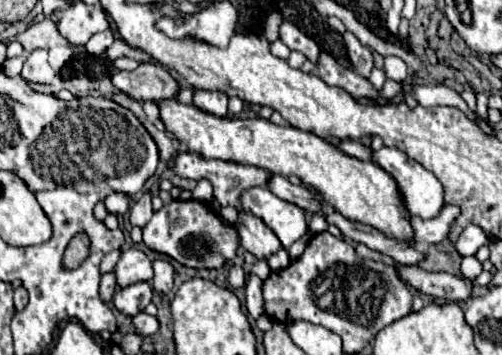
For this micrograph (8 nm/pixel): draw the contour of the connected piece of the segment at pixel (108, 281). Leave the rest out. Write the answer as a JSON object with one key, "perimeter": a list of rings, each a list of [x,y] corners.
{"perimeter":[[[114,272],[102,274],[102,280],[100,280],[100,296],[102,296],[102,300],[110,302],[114,290],[116,290],[116,276],[114,276]]]}

